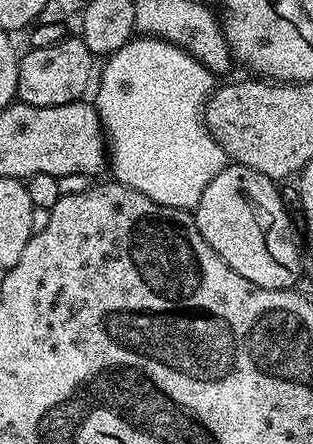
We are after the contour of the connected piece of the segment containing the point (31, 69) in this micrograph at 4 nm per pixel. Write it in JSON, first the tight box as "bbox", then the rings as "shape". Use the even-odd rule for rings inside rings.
{"bbox":[16,37,94,107],"shape":[[[66,37],[52,47],[25,50],[19,56],[19,63],[16,99],[26,105],[49,107],[74,103],[83,100],[94,83],[94,57],[79,37]]]}

